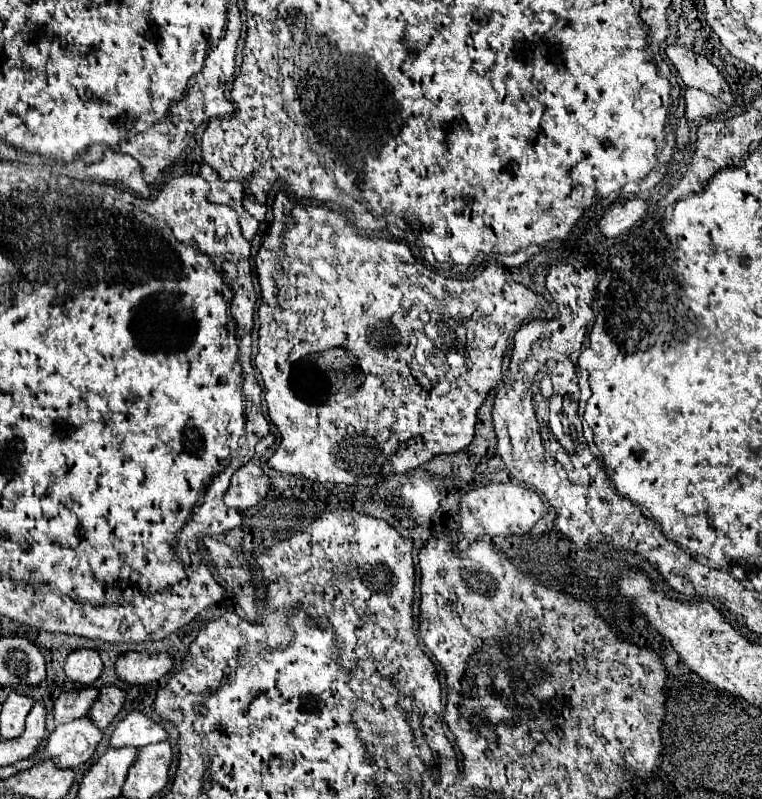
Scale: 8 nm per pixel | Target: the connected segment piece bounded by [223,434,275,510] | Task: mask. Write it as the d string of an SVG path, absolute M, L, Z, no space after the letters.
M271 434L267 438L263 438L257 444L255 456L231 476L229 490L223 496L227 506L231 506L235 510L245 510L265 498L265 494L269 490L269 478L261 470L261 456L267 452L267 448L273 444L273 440L275 438Z

